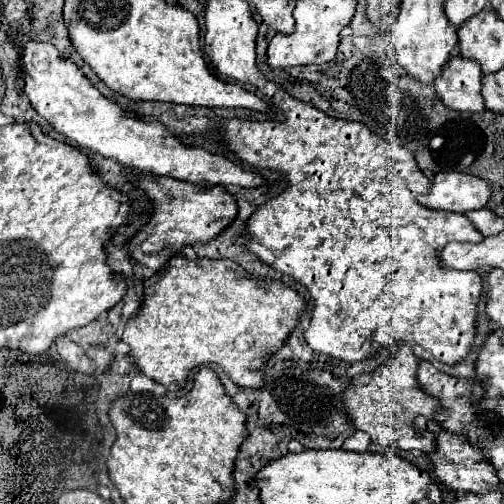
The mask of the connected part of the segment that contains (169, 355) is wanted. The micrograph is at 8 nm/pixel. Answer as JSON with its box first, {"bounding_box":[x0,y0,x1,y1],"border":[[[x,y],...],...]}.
{"bounding_box":[121,256,305,392],"border":[[[175,256],[169,266],[159,274],[145,280],[145,298],[137,316],[129,318],[121,340],[131,346],[131,356],[137,360],[137,368],[149,378],[167,386],[169,392],[179,392],[189,380],[189,372],[197,366],[219,364],[227,370],[231,380],[243,388],[263,388],[263,368],[271,354],[283,348],[289,334],[297,328],[301,314],[305,312],[305,298],[285,286],[279,280],[249,276],[239,264],[227,259],[198,258],[187,260]]]}

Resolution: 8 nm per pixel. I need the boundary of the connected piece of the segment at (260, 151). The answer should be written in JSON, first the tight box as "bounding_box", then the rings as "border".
{"bounding_box":[221,84,483,364],"border":[[[269,84],[269,98],[283,110],[285,122],[251,122],[251,120],[223,120],[221,126],[221,140],[247,164],[255,168],[271,168],[287,176],[287,188],[283,194],[271,198],[263,206],[257,208],[257,212],[249,218],[247,222],[247,238],[241,238],[239,242],[245,244],[253,254],[257,254],[259,260],[265,264],[273,266],[275,270],[299,280],[313,296],[315,300],[315,312],[309,330],[305,332],[305,340],[315,352],[335,356],[345,362],[363,362],[367,358],[373,358],[383,346],[395,346],[401,342],[411,342],[419,344],[425,350],[429,350],[439,362],[443,364],[457,364],[461,362],[471,350],[473,350],[473,340],[475,340],[475,322],[477,322],[477,304],[483,292],[483,278],[479,272],[459,272],[459,270],[449,270],[441,262],[441,250],[449,242],[477,242],[477,238],[483,238],[483,234],[467,220],[465,214],[453,214],[453,212],[439,212],[439,210],[427,210],[417,202],[419,194],[427,194],[431,188],[431,180],[423,176],[423,172],[417,168],[415,156],[411,150],[391,144],[379,136],[375,136],[365,124],[359,122],[347,122],[347,120],[331,120],[329,116],[323,116],[317,108],[311,108],[309,104],[303,104],[295,100],[293,96],[287,96],[283,88],[277,88],[275,84]]]}

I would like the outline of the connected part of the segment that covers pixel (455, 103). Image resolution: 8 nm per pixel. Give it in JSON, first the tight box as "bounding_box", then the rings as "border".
{"bounding_box":[433,56,485,112],"border":[[[451,56],[433,86],[449,108],[463,112],[485,110],[481,96],[481,66],[463,56]]]}

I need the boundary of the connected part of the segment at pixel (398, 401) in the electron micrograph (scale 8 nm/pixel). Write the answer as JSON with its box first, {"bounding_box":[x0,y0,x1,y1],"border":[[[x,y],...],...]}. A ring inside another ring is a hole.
{"bounding_box":[345,345,439,454],"border":[[[403,345],[381,364],[373,374],[367,386],[347,386],[345,406],[351,416],[351,422],[357,430],[363,430],[371,436],[373,442],[382,447],[397,446],[401,450],[421,450],[423,454],[431,454],[437,448],[435,435],[430,431],[430,420],[436,421],[439,400],[431,394],[425,394],[417,382],[417,366],[419,358],[413,354],[411,346]],[[423,416],[428,420],[428,429],[417,427],[415,419]]]}

